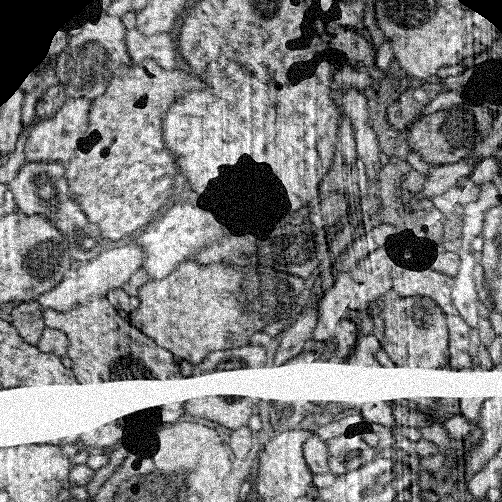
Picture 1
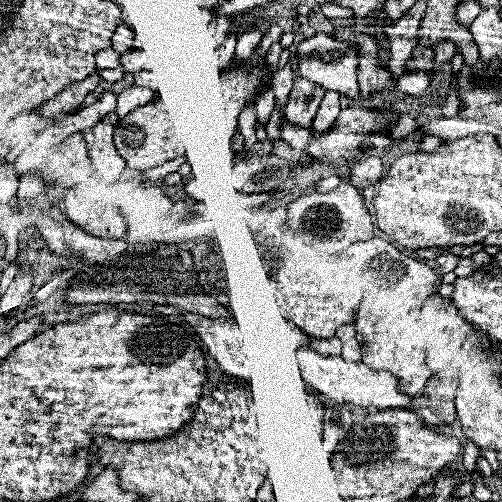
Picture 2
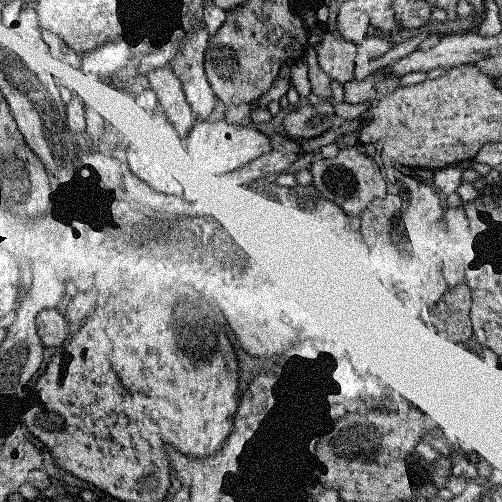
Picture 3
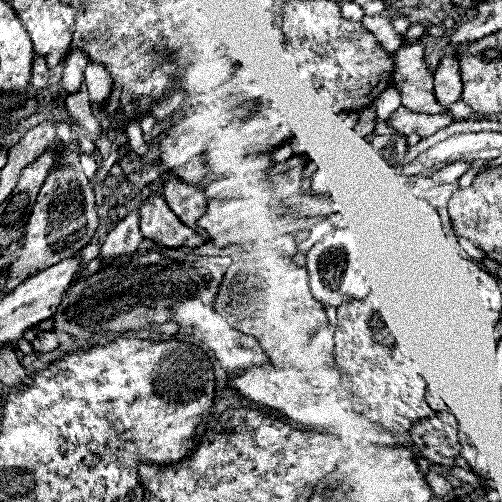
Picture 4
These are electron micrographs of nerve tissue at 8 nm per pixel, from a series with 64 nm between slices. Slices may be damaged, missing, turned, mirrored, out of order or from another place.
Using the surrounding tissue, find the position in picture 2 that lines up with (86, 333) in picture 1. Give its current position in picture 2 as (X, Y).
(405, 339)

